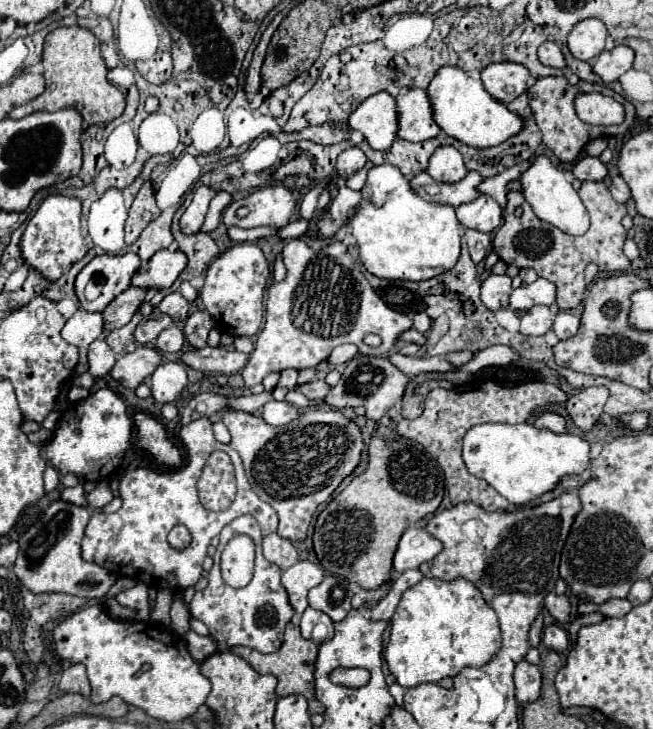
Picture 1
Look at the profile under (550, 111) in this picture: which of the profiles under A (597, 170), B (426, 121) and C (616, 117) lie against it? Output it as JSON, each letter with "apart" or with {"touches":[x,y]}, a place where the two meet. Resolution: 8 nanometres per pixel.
{"A":{"touches":[576,159]},"B":"apart","C":{"touches":[576,113]}}

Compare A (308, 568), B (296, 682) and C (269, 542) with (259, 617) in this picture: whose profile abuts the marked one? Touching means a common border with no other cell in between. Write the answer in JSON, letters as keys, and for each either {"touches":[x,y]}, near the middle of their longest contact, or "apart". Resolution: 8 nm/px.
{"A":{"touches":[288,599]},"B":{"touches":[259,650]},"C":{"touches":[266,558]}}

